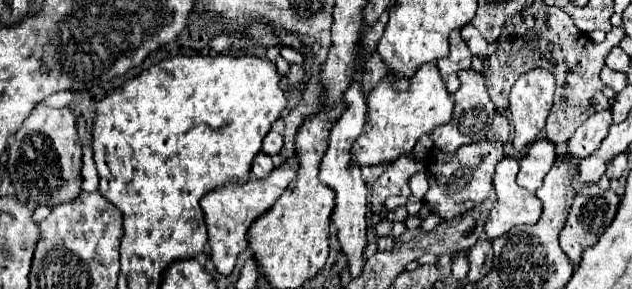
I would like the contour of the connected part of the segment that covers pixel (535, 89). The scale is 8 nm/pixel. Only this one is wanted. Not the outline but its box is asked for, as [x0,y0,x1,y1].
[510,67,554,151]

